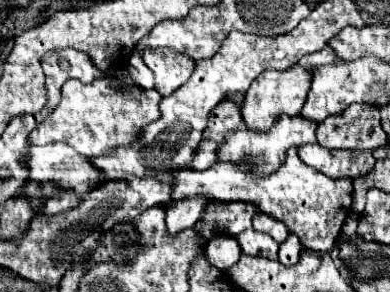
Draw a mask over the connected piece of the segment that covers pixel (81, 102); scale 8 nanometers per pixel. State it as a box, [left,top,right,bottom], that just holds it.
[29,78,161,158]

